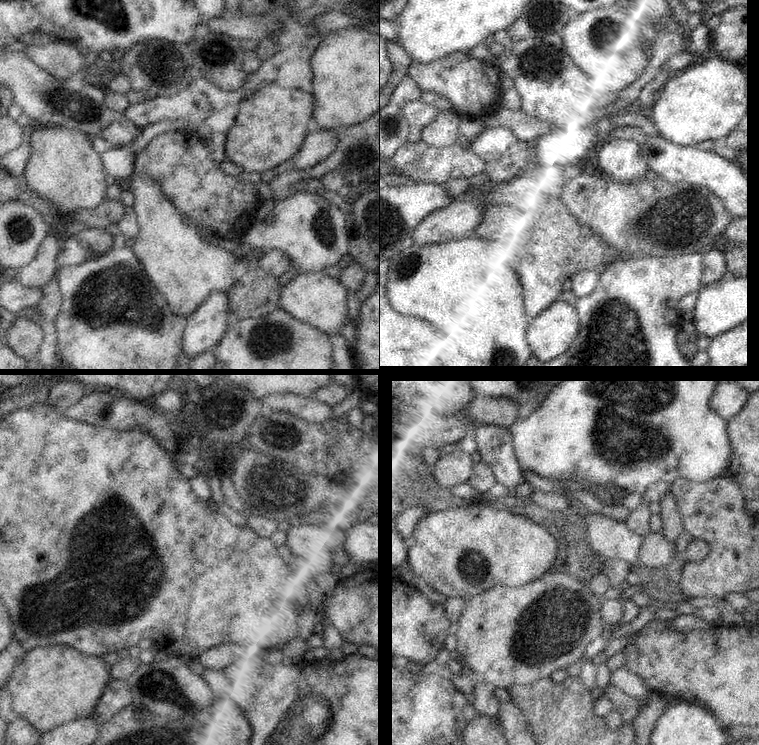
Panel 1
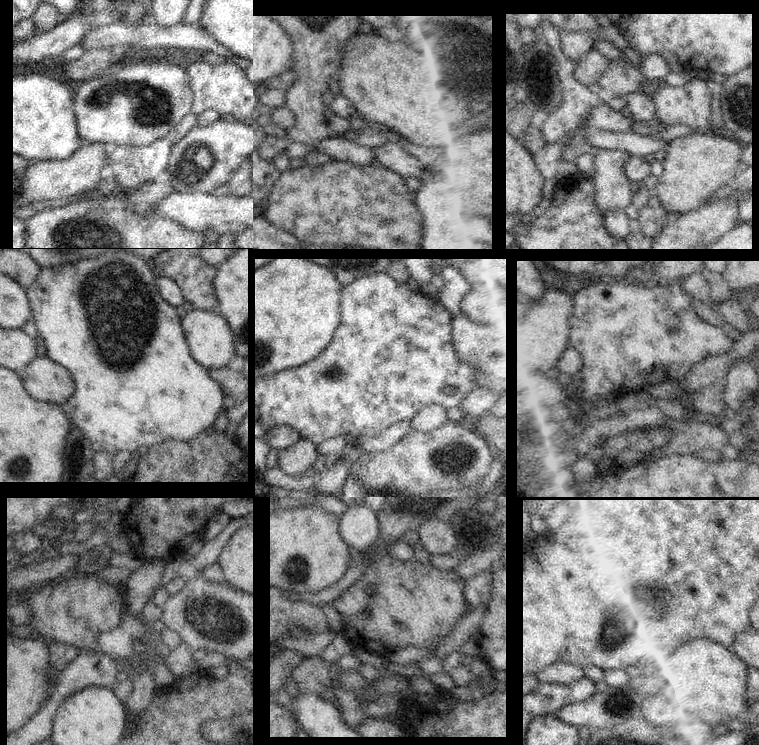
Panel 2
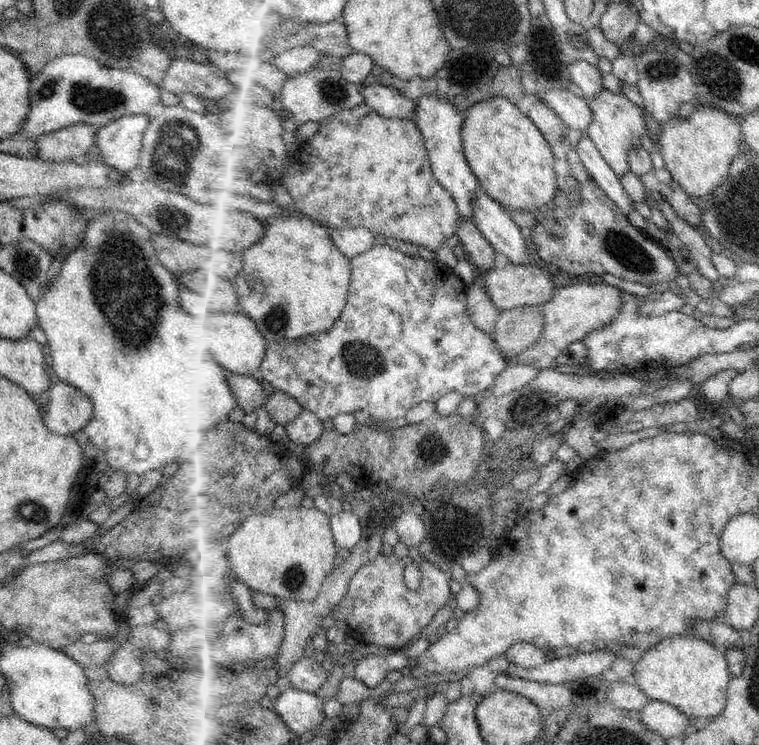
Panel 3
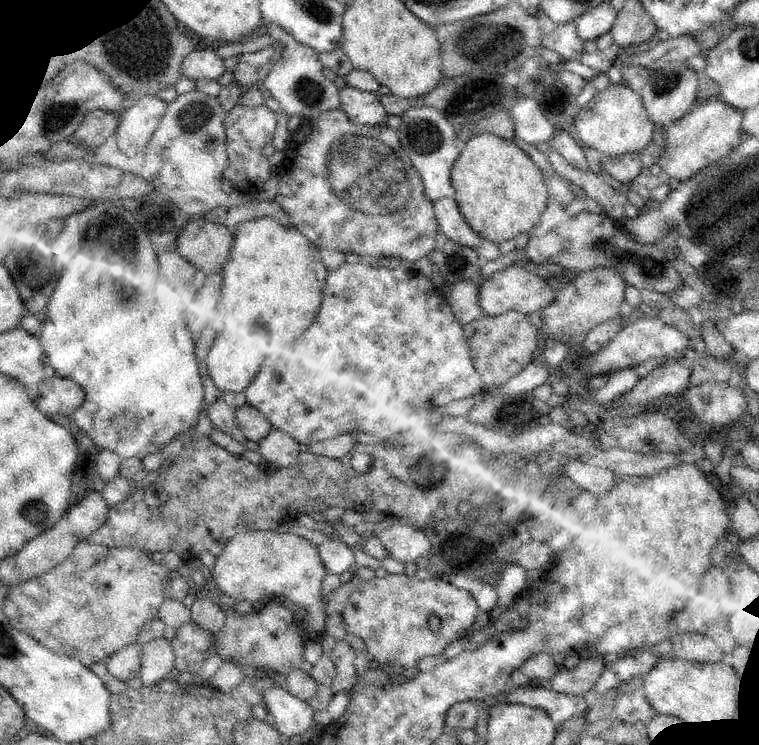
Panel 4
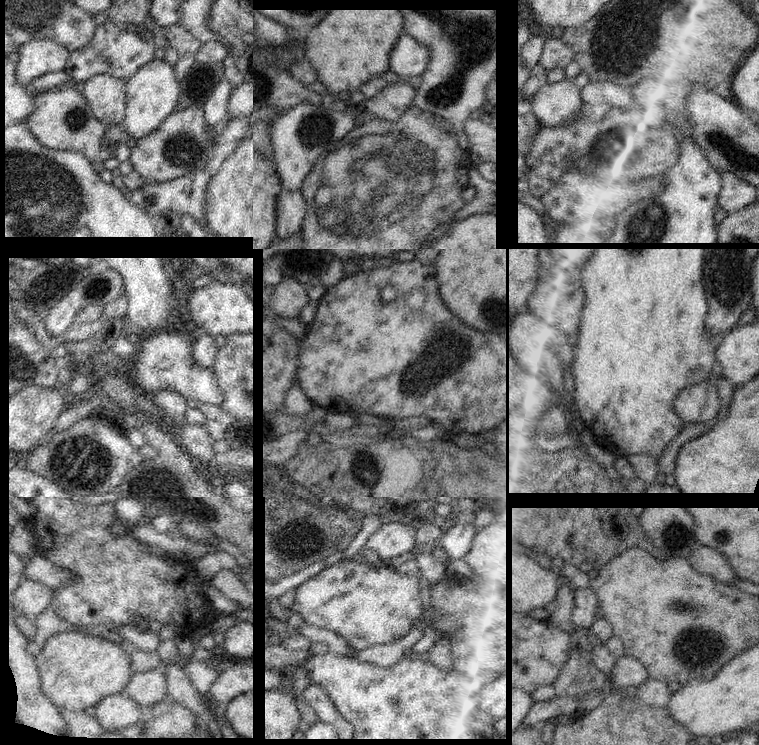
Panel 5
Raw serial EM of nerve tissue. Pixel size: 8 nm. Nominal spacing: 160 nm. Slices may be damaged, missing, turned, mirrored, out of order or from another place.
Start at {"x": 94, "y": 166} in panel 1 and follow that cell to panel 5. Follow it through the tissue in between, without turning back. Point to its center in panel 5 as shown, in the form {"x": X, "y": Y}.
{"x": 62, "y": 121}

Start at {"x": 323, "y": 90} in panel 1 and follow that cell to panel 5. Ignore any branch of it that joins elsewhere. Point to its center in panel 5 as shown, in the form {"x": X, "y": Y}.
{"x": 354, "y": 41}

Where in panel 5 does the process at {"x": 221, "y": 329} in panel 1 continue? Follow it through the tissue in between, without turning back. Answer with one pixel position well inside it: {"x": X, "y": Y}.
{"x": 290, "y": 208}

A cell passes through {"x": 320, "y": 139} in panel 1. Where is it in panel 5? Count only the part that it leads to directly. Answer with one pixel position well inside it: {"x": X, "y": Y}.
{"x": 390, "y": 103}

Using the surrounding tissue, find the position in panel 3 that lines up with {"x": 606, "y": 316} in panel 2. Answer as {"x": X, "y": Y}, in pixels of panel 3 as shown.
{"x": 614, "y": 315}

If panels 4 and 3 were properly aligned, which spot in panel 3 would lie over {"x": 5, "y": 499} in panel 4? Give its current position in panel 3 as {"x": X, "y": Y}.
{"x": 7, "y": 511}

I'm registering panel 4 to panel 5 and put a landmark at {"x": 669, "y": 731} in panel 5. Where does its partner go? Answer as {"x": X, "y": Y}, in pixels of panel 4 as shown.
{"x": 102, "y": 726}

